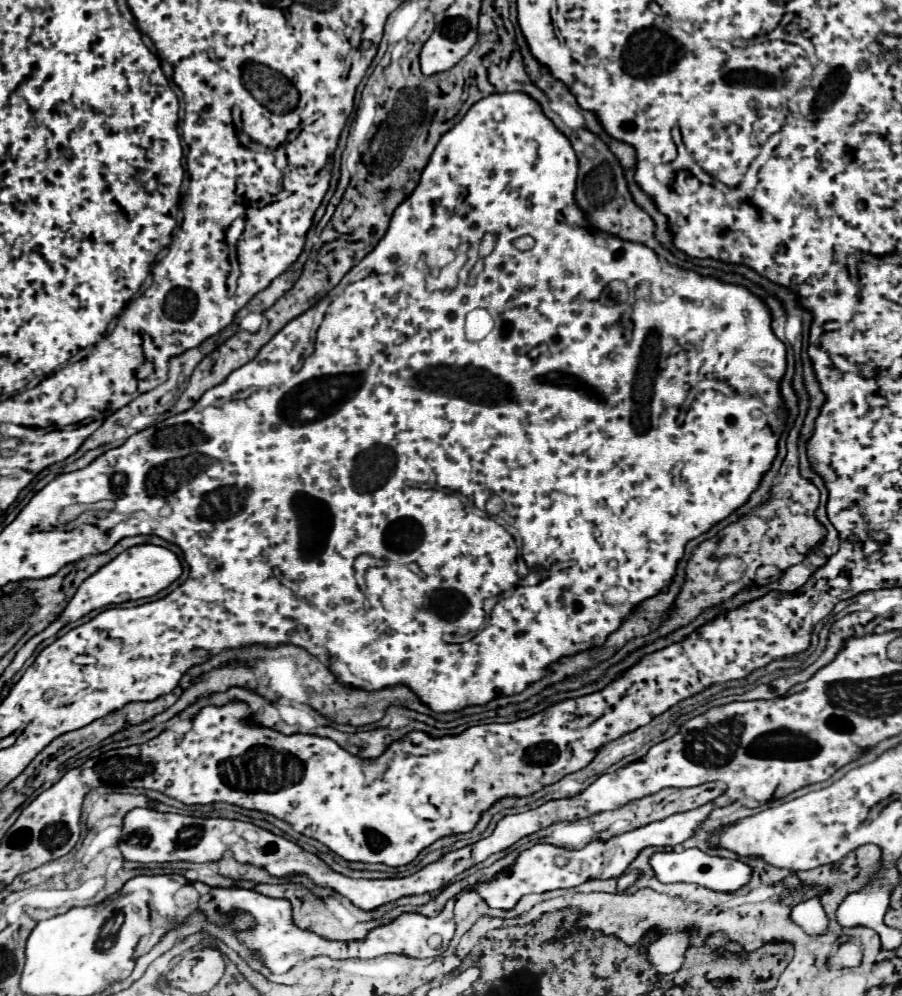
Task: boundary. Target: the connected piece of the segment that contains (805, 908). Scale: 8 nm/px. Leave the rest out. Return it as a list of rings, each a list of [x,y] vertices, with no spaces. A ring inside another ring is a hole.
[[[812,897],[808,901],[802,901],[798,903],[792,913],[790,913],[790,919],[800,925],[808,935],[820,935],[826,931],[828,927],[828,917],[822,909],[822,903],[818,897]]]

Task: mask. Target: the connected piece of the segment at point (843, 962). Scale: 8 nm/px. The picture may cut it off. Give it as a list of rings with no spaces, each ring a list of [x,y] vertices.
[[[844,941],[838,945],[838,949],[834,951],[834,957],[828,963],[838,969],[858,967],[862,963],[862,949],[852,941]]]

